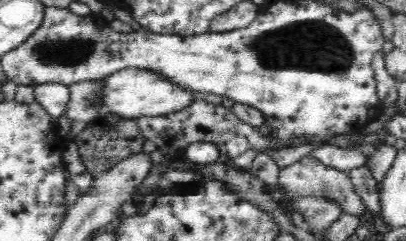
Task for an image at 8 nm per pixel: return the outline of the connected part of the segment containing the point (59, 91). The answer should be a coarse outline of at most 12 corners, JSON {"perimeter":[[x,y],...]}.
{"perimeter":[[35,84],[33,94],[55,120],[66,114],[68,85]]}

